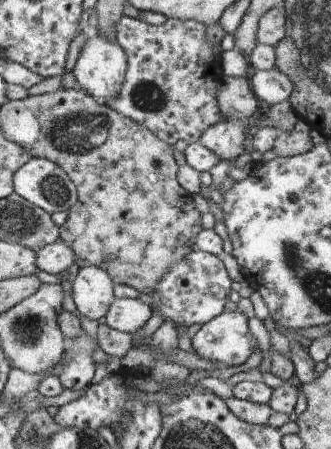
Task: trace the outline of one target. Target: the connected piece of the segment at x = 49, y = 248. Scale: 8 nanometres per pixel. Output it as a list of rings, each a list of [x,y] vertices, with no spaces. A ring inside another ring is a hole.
[[[60,238],[36,252],[37,268],[54,275],[68,271],[75,263],[75,259],[72,247],[61,241]]]

